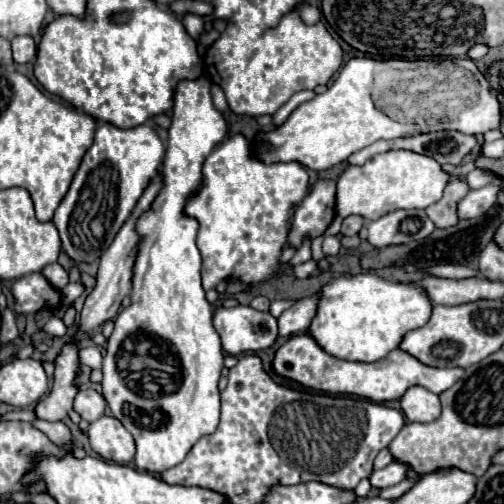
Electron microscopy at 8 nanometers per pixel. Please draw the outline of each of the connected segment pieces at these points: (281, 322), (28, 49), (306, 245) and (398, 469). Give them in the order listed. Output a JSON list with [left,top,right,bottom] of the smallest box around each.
[[278,295,316,339],[12,35,36,63],[290,235,312,265],[370,461,406,489]]

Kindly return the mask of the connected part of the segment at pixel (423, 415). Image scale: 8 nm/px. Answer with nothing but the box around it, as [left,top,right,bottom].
[400,385,440,423]

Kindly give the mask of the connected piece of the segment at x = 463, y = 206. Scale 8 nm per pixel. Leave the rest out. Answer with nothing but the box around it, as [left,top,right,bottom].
[456,183,498,219]

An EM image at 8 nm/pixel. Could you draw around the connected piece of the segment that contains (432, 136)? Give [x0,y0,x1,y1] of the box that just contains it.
[348,131,478,165]

